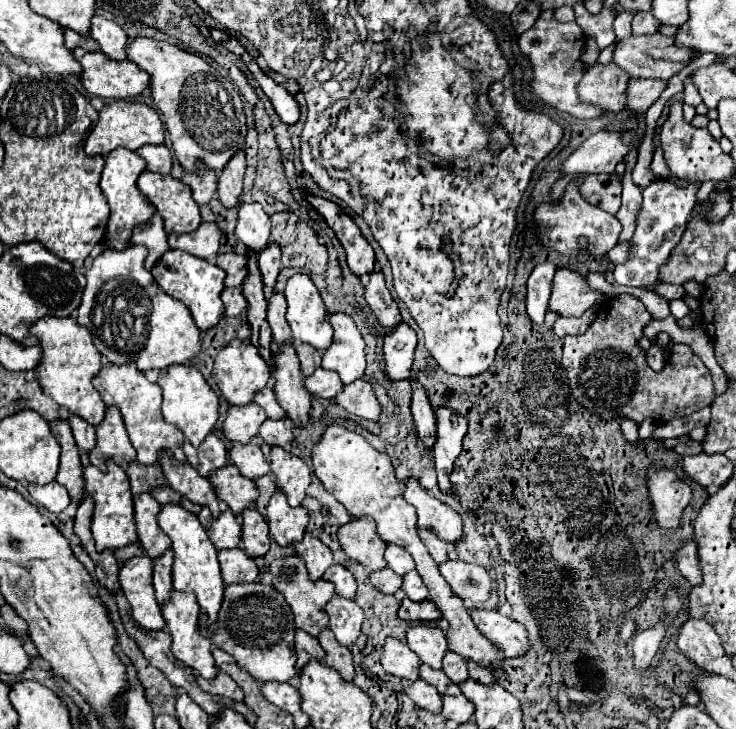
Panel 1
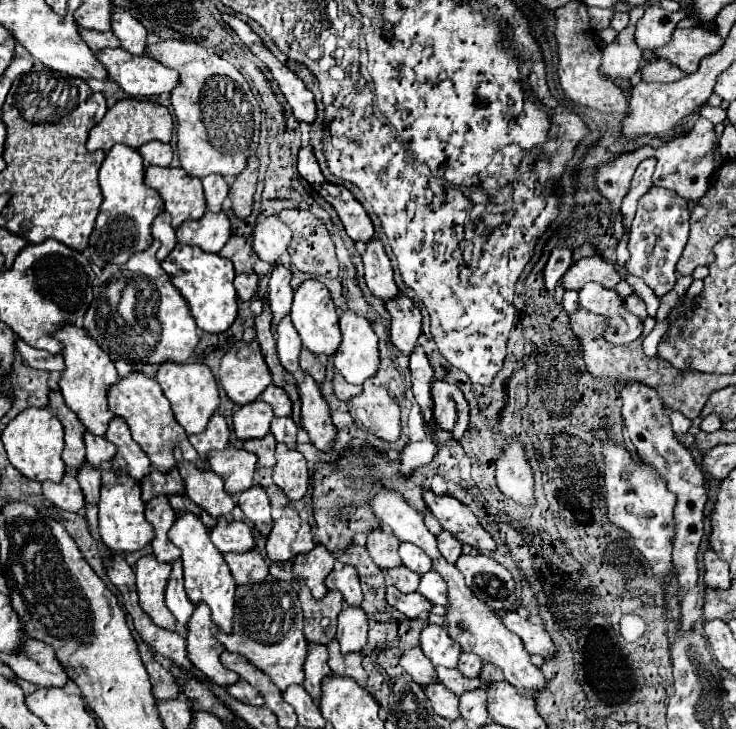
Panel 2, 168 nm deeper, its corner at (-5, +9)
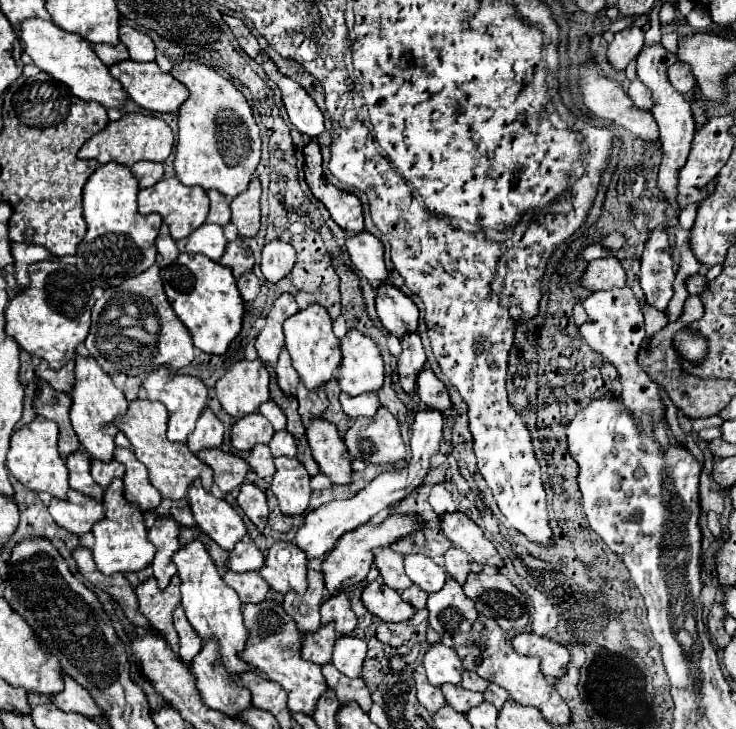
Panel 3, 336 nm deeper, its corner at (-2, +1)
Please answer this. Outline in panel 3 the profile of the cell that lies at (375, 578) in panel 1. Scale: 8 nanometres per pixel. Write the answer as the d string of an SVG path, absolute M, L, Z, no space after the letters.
M410 585L408 589L400 591L400 597L402 597L406 603L410 603L412 607L416 607L416 609L424 609L424 607L426 607L426 597L428 597L428 593L422 591L422 589L418 589L418 585Z

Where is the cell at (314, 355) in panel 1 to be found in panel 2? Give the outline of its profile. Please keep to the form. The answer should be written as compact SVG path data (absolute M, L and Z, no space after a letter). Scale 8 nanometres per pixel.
M303 349L301 351L301 371L311 375L317 383L323 383L323 379L325 379L325 359L315 357L313 353Z

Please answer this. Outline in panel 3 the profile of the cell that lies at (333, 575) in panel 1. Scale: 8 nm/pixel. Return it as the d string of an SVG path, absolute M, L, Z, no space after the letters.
M344 591L334 597L328 597L320 607L320 615L322 615L322 625L334 621L340 635L352 633L356 627L356 613L352 609L350 595L346 595Z

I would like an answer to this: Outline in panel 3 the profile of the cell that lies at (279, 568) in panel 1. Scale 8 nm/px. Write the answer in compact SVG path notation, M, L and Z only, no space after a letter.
M334 623L322 625L314 633L304 633L302 635L302 651L300 651L302 657L316 663L316 665L330 663L336 637L338 635L336 635L336 629L334 629Z

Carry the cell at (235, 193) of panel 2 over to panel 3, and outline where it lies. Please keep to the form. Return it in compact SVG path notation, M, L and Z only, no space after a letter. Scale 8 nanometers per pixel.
M252 177L248 189L232 199L232 223L242 237L252 237L260 227L260 181Z

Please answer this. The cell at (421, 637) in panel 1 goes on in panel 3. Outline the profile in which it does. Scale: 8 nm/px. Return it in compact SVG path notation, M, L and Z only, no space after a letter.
M434 643L424 655L424 671L432 685L440 687L442 683L460 683L462 661L452 647Z

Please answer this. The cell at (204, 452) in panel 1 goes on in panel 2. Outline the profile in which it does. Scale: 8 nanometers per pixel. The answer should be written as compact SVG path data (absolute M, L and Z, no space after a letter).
M215 413L209 419L209 425L205 427L205 433L191 435L189 441L197 449L199 455L207 455L207 451L213 451L213 449L225 449L227 443L229 443L229 427L227 427L223 415Z

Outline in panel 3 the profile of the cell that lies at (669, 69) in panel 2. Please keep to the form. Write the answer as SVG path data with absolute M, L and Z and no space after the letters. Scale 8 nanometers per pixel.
M674 63L672 67L668 67L668 81L672 83L672 87L678 91L678 93L688 93L696 87L696 81L694 81L694 75L690 73L690 67L688 65L682 65L682 63Z

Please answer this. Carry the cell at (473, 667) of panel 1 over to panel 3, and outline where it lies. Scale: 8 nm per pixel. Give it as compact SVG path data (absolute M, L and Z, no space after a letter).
M490 683L488 689L484 691L484 699L486 699L488 703L492 703L496 709L500 709L500 707L506 703L506 699L510 699L510 695L506 693L506 689Z

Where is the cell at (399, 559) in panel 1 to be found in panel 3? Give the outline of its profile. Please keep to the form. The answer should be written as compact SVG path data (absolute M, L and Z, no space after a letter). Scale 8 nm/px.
M404 555L404 569L406 575L426 593L442 589L448 579L446 571L426 555Z

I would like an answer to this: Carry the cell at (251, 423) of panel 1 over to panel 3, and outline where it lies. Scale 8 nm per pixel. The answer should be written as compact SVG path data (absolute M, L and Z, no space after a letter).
M250 413L240 417L232 425L232 445L240 451L248 451L258 443L270 443L274 429L266 417L260 413Z

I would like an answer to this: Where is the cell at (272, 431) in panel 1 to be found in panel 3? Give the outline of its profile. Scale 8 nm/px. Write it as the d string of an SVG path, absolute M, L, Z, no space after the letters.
M276 431L270 441L270 449L274 457L280 457L280 455L296 457L296 441L288 431Z

